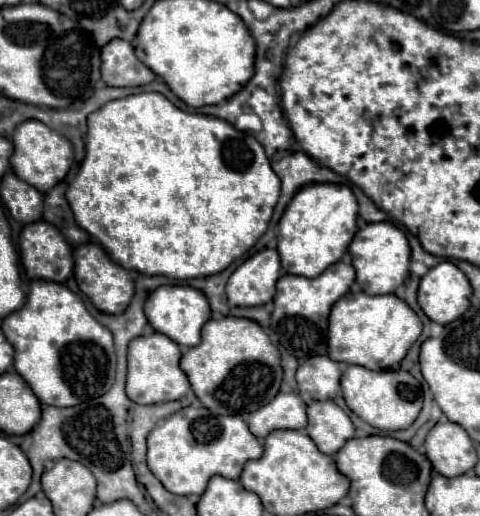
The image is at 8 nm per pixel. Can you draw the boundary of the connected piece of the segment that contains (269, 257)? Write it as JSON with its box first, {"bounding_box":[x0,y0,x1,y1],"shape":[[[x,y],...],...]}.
{"bounding_box":[226,249,280,307],"shape":[[[264,249],[246,259],[228,279],[226,295],[230,305],[254,307],[274,297],[280,277],[280,257],[276,249]]]}

